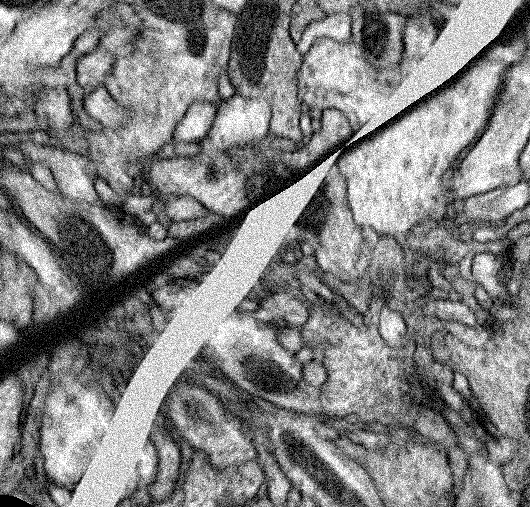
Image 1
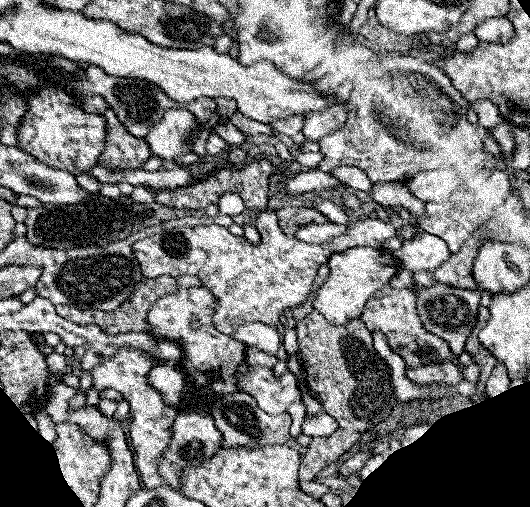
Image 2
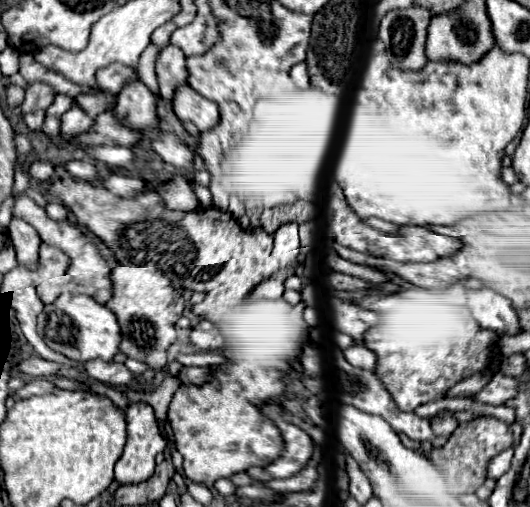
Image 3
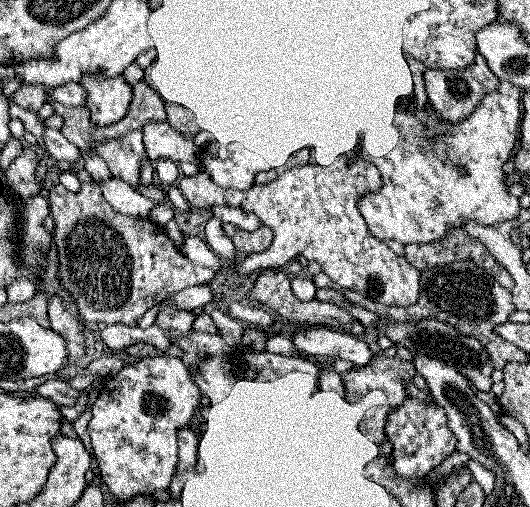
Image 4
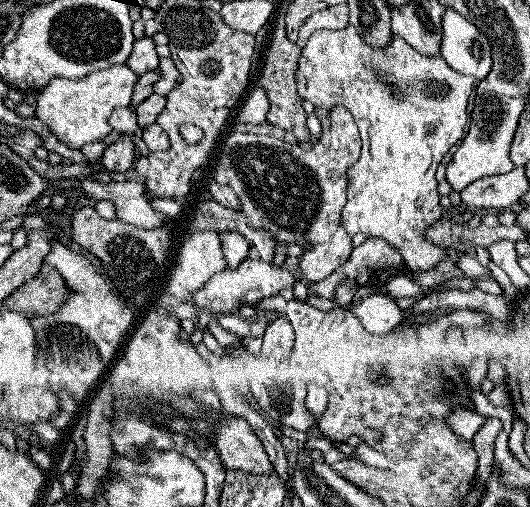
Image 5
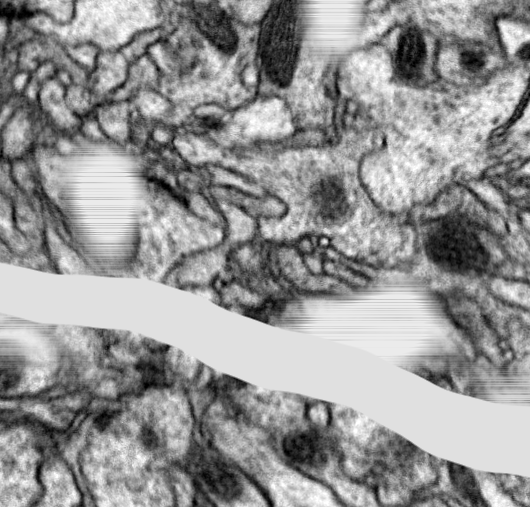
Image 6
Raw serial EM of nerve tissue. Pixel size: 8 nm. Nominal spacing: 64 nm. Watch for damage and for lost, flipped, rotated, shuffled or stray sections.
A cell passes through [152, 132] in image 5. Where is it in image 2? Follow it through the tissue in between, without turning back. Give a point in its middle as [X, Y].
[426, 251]

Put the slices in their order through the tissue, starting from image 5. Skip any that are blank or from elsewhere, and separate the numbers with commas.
5, 1, 3, 6, 4, 2

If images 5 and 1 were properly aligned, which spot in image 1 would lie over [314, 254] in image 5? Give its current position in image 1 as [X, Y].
[329, 249]

